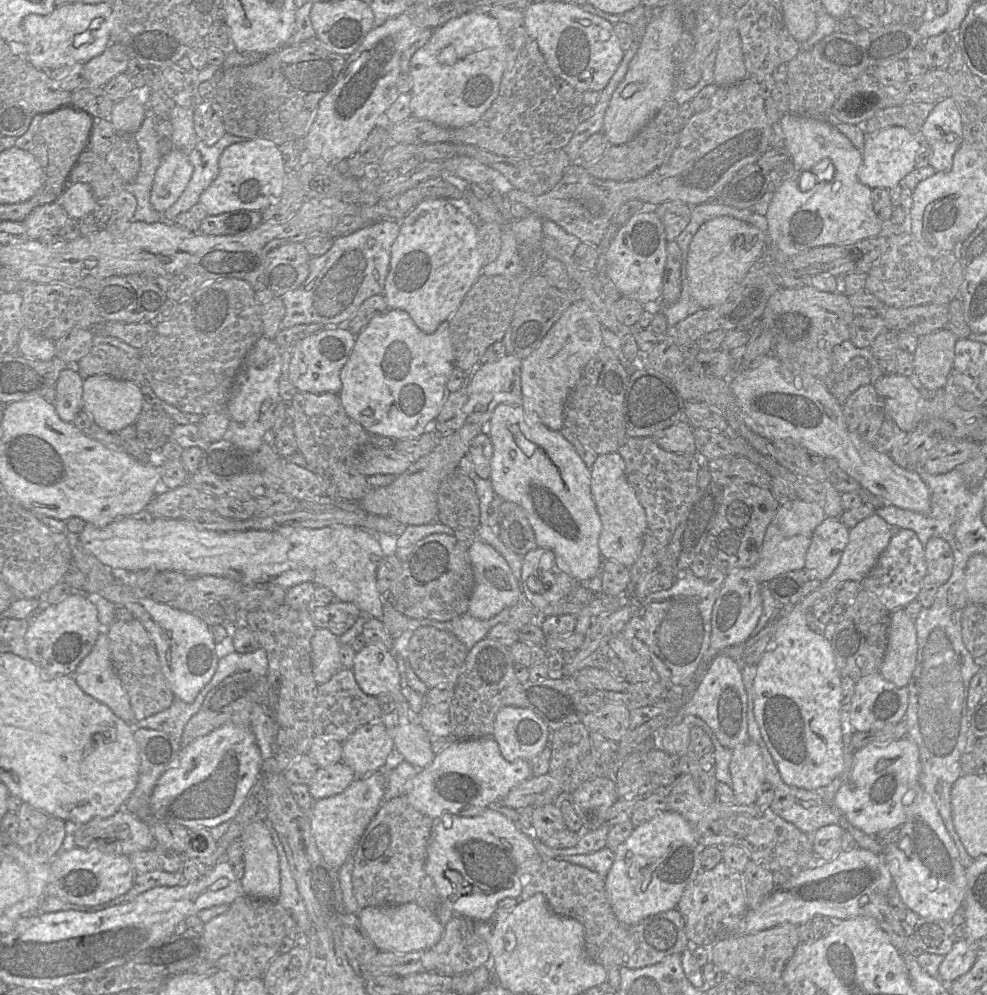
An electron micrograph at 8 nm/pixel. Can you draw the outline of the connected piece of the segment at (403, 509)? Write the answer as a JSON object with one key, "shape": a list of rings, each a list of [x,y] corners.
{"shape":[[[466,422],[460,429],[453,431],[450,434],[439,436],[438,444],[426,456],[414,461],[410,467],[398,475],[395,480],[388,486],[372,488],[360,501],[362,509],[370,514],[391,517],[405,525],[422,525],[437,521],[438,506],[437,492],[442,481],[458,468],[460,460],[468,454],[471,441],[482,433],[482,426]]]}

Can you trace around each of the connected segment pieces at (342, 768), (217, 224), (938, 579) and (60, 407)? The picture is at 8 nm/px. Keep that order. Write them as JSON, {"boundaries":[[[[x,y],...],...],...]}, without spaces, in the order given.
{"boundaries":[[[[342,761],[319,767],[308,784],[309,793],[315,801],[331,797],[343,792],[355,778],[354,771]]],[[[237,210],[216,216],[206,216],[199,224],[204,235],[240,235],[250,232],[262,223],[262,213],[255,210]]],[[[939,537],[929,539],[924,546],[927,574],[929,574],[938,585],[942,585],[950,578],[954,554],[947,541]]],[[[70,363],[68,368],[60,372],[55,385],[56,399],[54,402],[58,416],[64,422],[72,423],[77,415],[83,410],[83,381],[78,369],[78,363]]]]}

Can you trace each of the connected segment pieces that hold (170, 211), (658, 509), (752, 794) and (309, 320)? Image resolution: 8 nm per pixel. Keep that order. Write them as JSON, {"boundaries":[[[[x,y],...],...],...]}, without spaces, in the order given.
{"boundaries":[[[[225,133],[214,145],[207,146],[198,141],[188,155],[193,166],[193,173],[185,190],[178,200],[169,207],[163,214],[166,222],[171,222],[178,214],[187,212],[199,202],[202,192],[210,186],[219,173],[219,158],[223,150],[234,143],[245,141]]],[[[626,437],[618,453],[624,459],[626,478],[645,509],[647,518],[643,549],[629,568],[630,582],[625,591],[627,596],[634,596],[635,586],[641,577],[659,566],[678,524],[699,490],[698,473],[705,462],[698,454],[696,457],[668,452],[652,437]]],[[[749,739],[732,749],[729,771],[735,803],[755,804],[760,788],[766,781],[764,761],[759,745]]],[[[377,221],[335,238],[325,254],[311,256],[306,280],[296,289],[280,296],[285,305],[280,330],[300,324],[337,327],[342,322],[349,322],[366,299],[377,294],[383,295],[389,272],[391,247],[399,230],[399,222]]]]}

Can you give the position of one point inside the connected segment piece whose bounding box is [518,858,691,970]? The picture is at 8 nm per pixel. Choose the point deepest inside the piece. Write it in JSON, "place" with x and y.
{"place":[573,891]}

